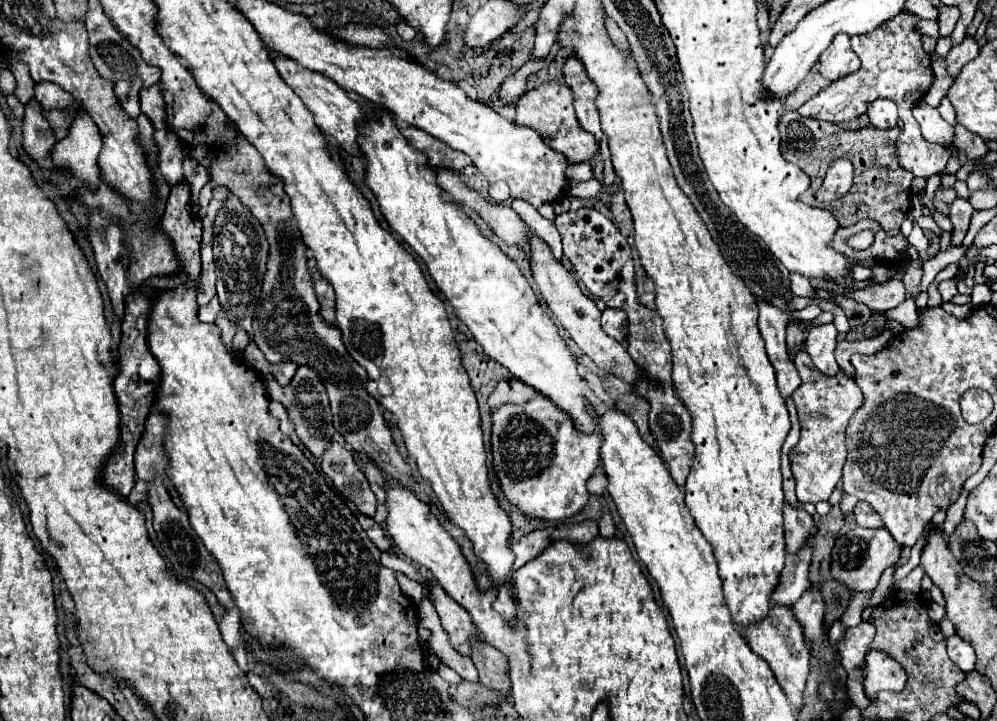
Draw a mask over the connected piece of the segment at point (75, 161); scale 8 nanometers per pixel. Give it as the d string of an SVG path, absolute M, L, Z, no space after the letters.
M77 115L73 121L69 135L55 145L53 149L53 163L67 167L77 177L85 179L93 189L99 183L99 167L97 157L103 147L103 137L98 127L91 121L89 115Z

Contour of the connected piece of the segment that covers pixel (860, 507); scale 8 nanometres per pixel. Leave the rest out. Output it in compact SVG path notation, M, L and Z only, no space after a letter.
M859 501L853 513L855 513L857 525L861 525L861 527L871 527L871 529L881 529L883 527L881 517L865 501Z

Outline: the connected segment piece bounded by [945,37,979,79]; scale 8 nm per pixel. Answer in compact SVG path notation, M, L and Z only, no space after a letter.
M965 37L965 41L957 47L953 47L945 59L947 63L947 71L951 75L951 79L955 79L959 75L959 71L963 69L965 63L969 63L971 59L975 59L979 53L979 47L977 47L977 41L975 37Z

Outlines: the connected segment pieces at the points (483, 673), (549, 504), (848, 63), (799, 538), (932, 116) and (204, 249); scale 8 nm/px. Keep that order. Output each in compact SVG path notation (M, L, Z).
M471 639L471 643L473 643L471 659L473 659L473 663L475 663L477 671L479 671L481 683L487 689L493 689L493 691L507 697L509 691L511 691L507 657L501 651L497 651L495 647L487 645L483 639L481 641Z
M533 397L523 405L505 403L491 411L491 455L493 471L499 479L499 489L503 491L505 499L527 517L563 521L583 511L583 507L589 501L587 479L599 465L599 449L601 449L599 433L593 435L577 433L573 421L545 397Z
M845 33L837 35L833 43L821 53L821 59L819 59L819 73L829 81L837 81L857 71L859 67L861 67L861 61L851 49L849 35Z
M789 503L783 509L785 513L785 541L787 541L787 553L795 555L801 551L801 547L807 545L809 537L817 533L815 521L812 515L803 509L795 509Z
M919 101L913 107L913 117L921 125L923 139L929 143L951 143L953 141L953 125L949 125L935 107L929 107L925 101Z
M201 243L201 275L199 275L199 295L197 303L205 305L215 297L215 263L211 253L211 243Z

